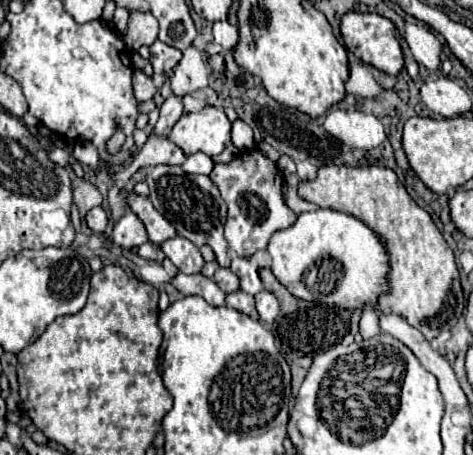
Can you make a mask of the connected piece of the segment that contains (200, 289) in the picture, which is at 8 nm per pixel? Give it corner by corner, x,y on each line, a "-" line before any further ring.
177,273
169,281
177,291
183,295
199,295
207,303
219,307
225,305
225,293
217,287
217,283
205,275
187,275
187,273

